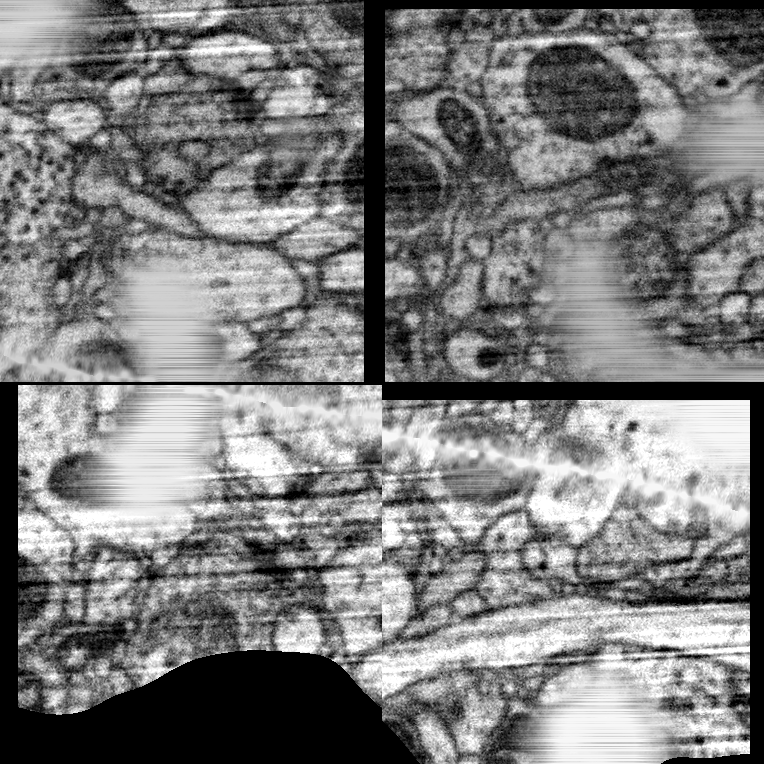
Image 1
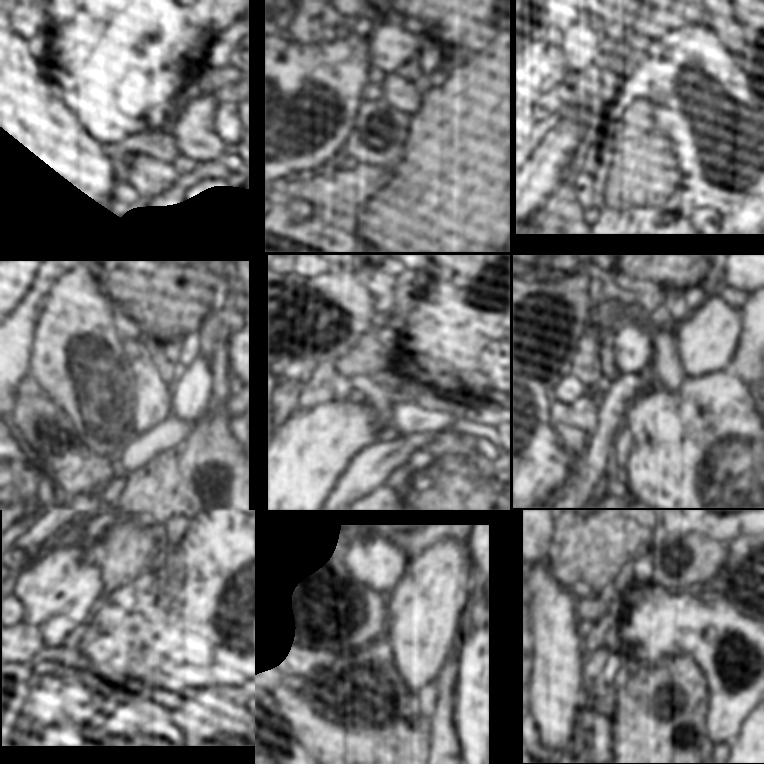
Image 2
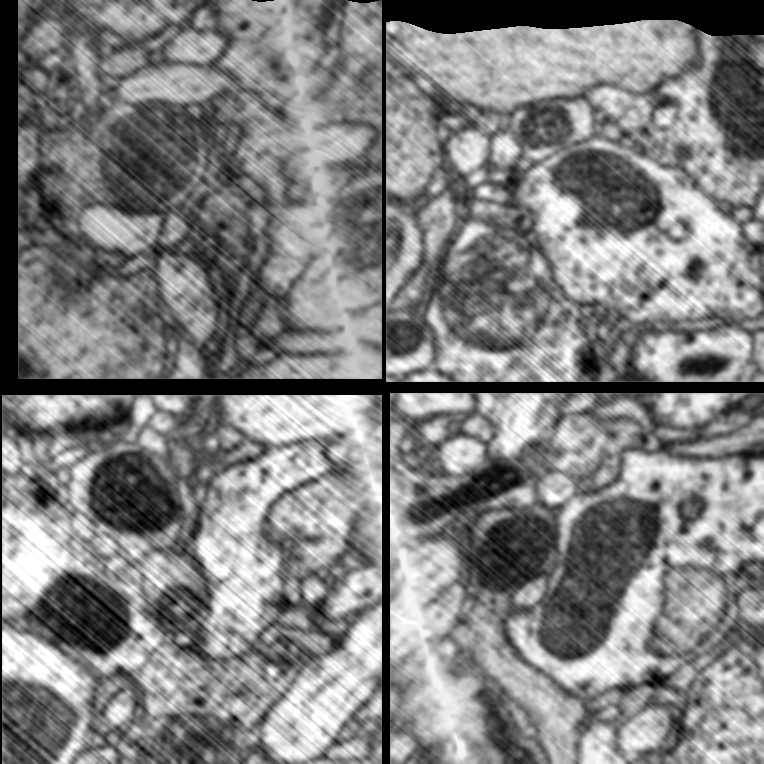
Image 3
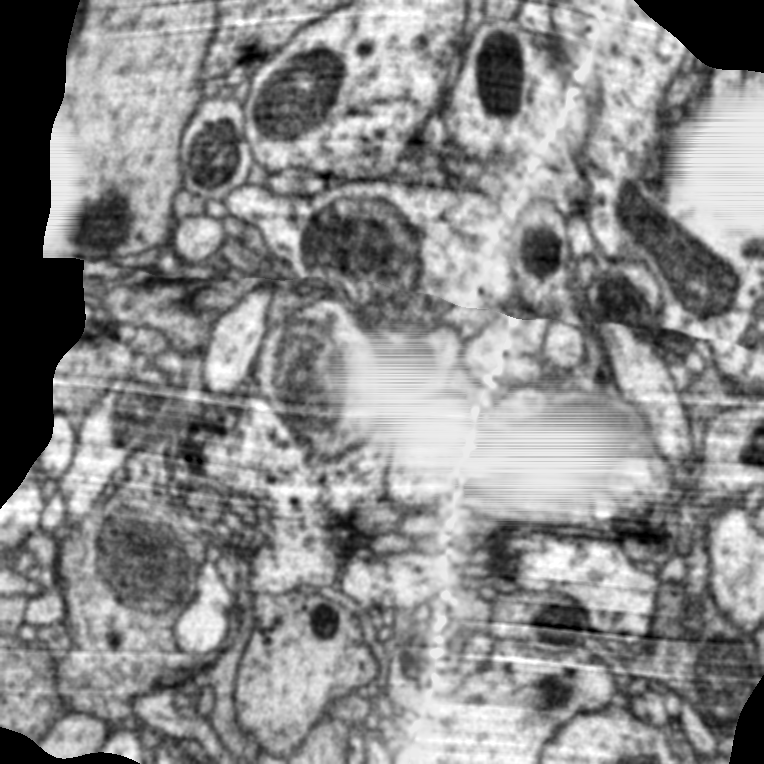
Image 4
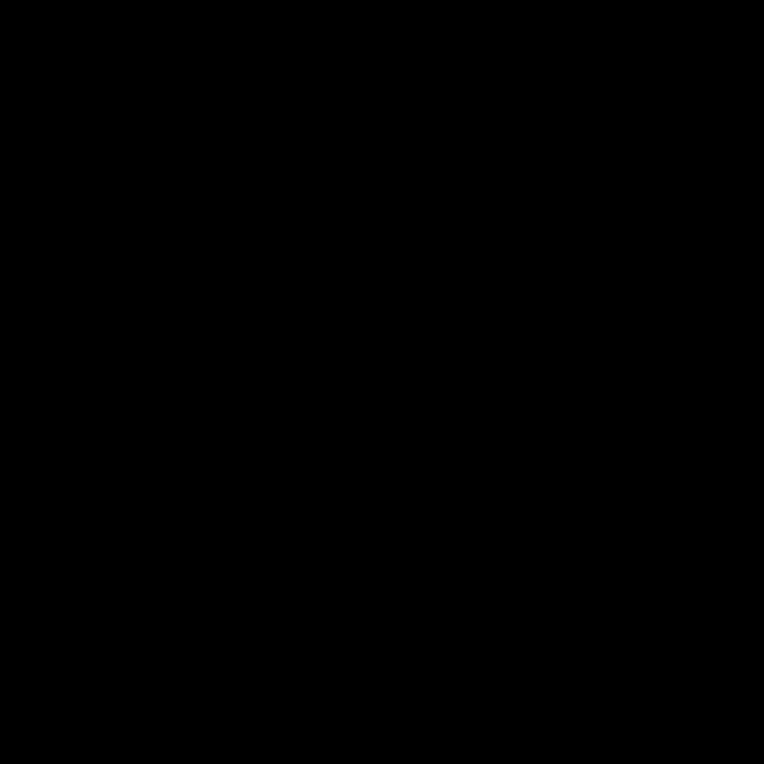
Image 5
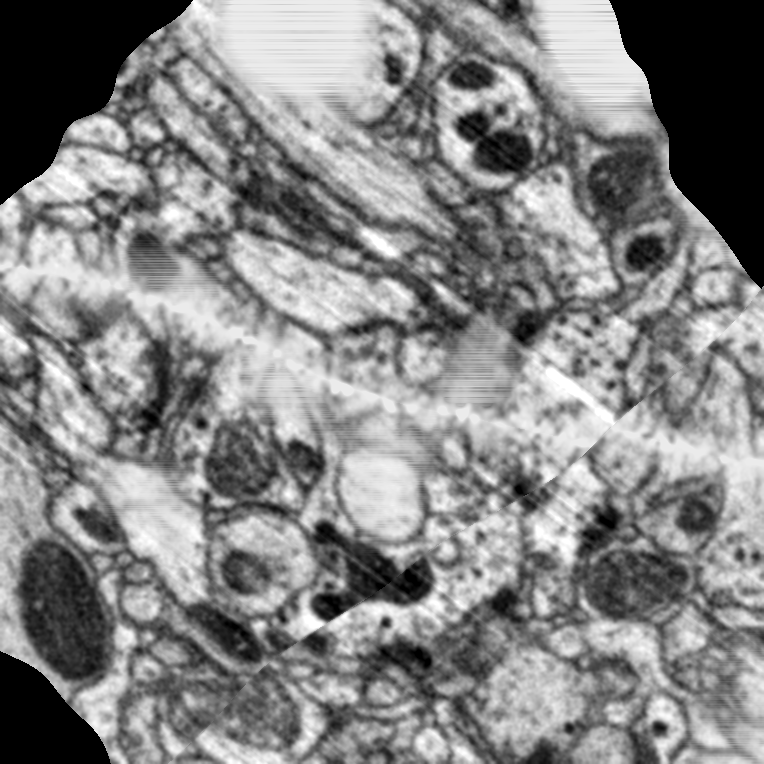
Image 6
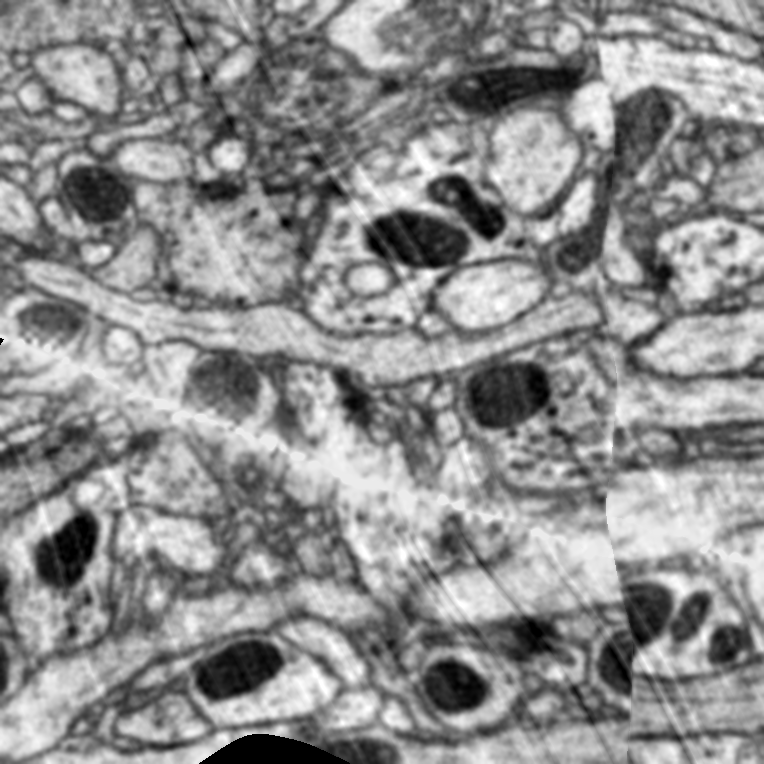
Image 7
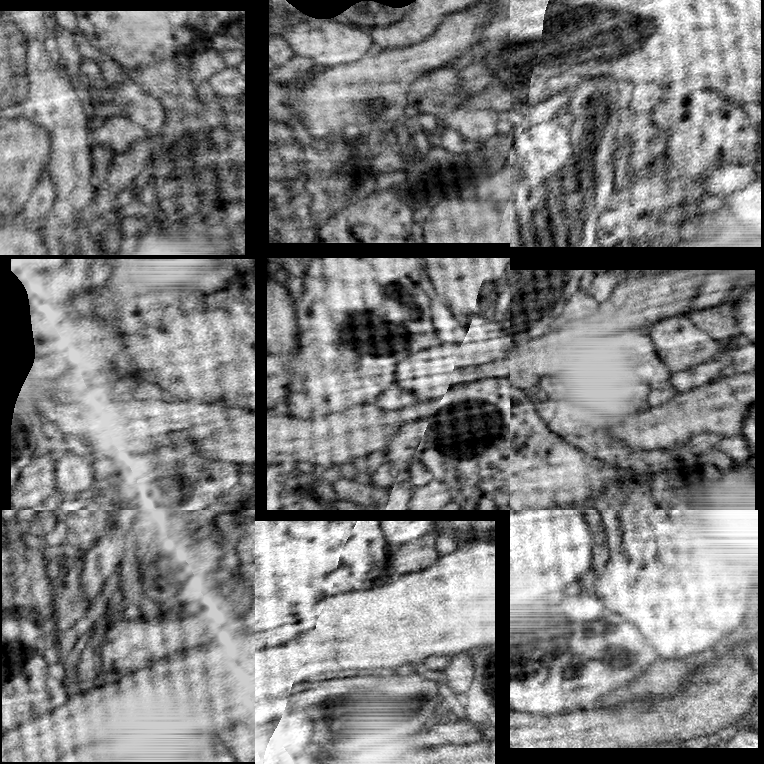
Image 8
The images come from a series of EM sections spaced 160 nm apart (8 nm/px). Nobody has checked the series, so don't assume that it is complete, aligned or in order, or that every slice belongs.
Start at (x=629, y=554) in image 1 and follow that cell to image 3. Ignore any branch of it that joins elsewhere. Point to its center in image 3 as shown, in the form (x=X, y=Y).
(x=696, y=599)

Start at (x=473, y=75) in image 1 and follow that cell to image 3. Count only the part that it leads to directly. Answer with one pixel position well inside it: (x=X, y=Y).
(x=469, y=148)

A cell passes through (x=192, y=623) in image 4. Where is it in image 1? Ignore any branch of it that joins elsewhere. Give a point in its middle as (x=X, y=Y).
(x=75, y=121)

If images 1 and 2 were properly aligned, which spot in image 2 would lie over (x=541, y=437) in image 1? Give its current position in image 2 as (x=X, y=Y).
(x=538, y=396)

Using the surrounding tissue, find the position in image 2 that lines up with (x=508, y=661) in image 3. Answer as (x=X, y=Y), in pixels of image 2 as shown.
(x=697, y=7)

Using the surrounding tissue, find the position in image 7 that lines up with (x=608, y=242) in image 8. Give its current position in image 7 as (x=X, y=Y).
(x=697, y=148)

